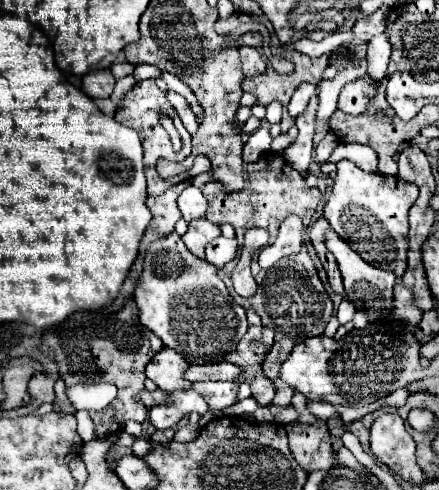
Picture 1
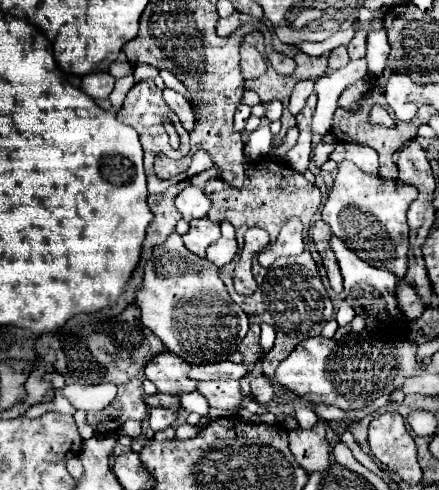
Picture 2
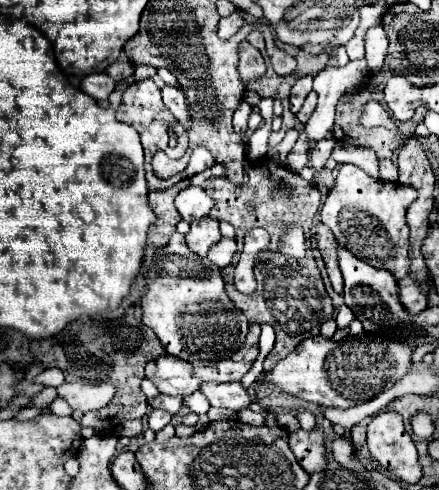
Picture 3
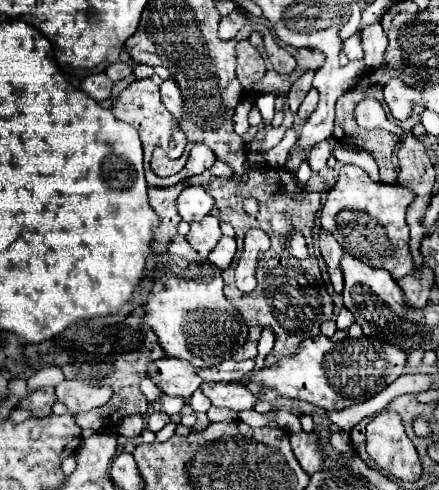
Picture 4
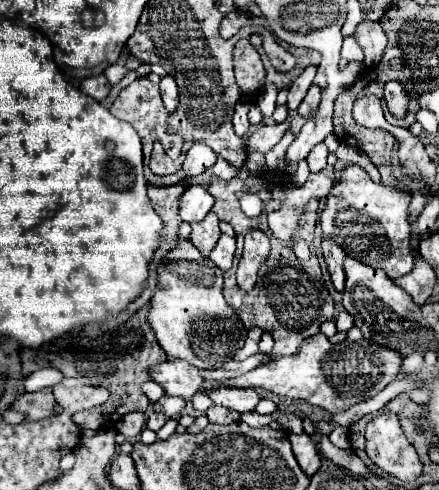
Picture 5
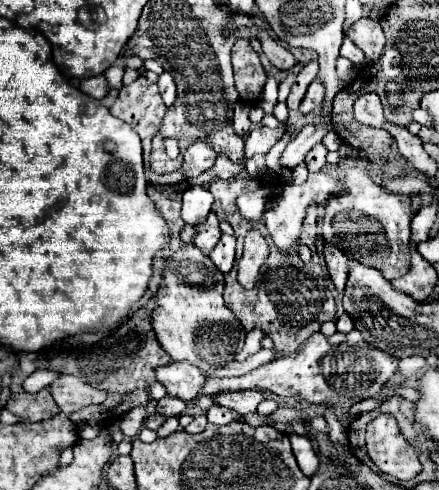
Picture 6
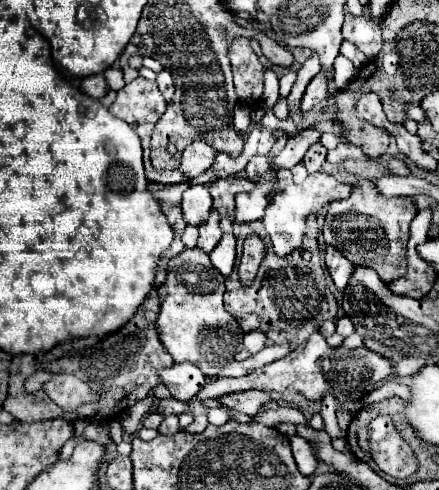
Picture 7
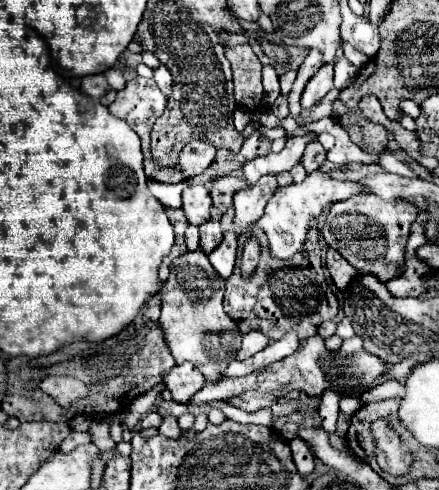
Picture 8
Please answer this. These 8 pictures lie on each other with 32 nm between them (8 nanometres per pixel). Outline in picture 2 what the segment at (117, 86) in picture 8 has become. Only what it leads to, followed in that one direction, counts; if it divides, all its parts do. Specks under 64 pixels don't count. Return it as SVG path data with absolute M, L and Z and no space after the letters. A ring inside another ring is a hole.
M114 62L114 64L110 66L108 72L118 80L118 78L124 78L124 76L132 74L132 70L134 70L134 66L128 64L128 62Z

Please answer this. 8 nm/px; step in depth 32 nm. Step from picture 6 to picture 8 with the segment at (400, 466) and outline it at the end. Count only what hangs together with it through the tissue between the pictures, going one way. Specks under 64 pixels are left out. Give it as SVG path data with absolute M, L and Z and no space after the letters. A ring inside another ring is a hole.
M376 420L372 426L372 434L376 438L376 460L390 474L404 474L412 464L412 456L408 448L396 438L396 432L388 428L386 420Z

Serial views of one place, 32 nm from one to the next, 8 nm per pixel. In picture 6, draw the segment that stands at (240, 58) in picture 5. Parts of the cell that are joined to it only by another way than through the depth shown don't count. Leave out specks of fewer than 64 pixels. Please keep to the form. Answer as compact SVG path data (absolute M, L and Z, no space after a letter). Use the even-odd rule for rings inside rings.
M244 38L236 40L232 48L232 66L234 66L234 80L240 100L256 104L262 96L266 72L248 40Z

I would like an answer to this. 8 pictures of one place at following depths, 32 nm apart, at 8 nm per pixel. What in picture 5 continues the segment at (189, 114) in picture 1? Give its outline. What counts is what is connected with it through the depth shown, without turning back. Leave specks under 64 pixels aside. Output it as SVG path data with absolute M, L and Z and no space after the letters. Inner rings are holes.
M170 74L162 76L160 80L160 94L162 94L162 100L164 100L164 106L168 112L176 110L178 106L178 88L176 88L176 82Z

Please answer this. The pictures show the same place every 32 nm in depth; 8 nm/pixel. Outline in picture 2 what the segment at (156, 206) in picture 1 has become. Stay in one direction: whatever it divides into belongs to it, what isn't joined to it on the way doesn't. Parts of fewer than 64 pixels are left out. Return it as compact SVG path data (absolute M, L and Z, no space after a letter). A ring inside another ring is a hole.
M178 182L174 186L170 186L166 192L162 194L154 194L148 196L148 206L154 212L154 222L148 226L146 232L146 242L144 244L162 244L172 232L176 222L182 218L180 212L174 206L174 198L184 190L184 186L188 186L190 182Z

